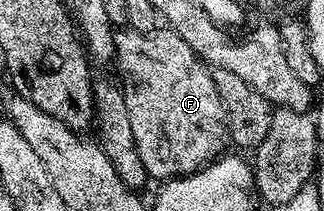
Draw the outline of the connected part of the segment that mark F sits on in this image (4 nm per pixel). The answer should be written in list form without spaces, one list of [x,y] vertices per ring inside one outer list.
[[[123,27],[115,33],[115,56],[113,60],[114,67],[119,68],[119,73],[123,76],[121,80],[121,88],[123,90],[123,99],[130,114],[130,124],[133,126],[135,137],[138,138],[139,149],[141,155],[141,163],[147,169],[150,178],[163,177],[159,179],[170,179],[173,177],[187,177],[191,173],[198,173],[201,169],[206,169],[211,162],[217,157],[224,156],[225,150],[229,145],[229,134],[227,132],[227,112],[221,101],[221,95],[217,91],[217,83],[215,82],[215,74],[209,68],[206,61],[201,60],[193,51],[193,47],[189,47],[189,43],[185,43],[185,39],[181,39],[181,35],[177,35],[169,27],[156,27],[151,33],[139,33],[130,27]]]

